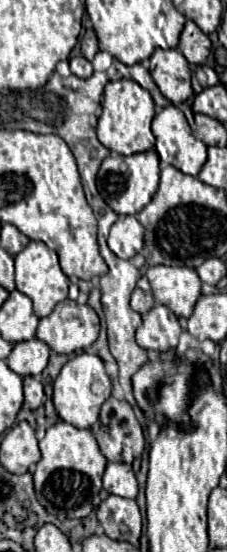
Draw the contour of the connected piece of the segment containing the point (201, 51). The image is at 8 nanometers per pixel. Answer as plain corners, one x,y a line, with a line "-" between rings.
187,21
183,31
181,31
177,49
185,55
185,59
189,63
201,65
207,59
209,51
211,51
211,41
193,21

